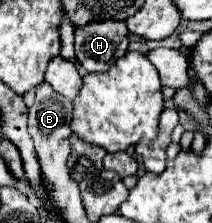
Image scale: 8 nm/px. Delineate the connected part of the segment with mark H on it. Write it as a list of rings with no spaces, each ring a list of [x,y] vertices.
[[[98,21],[76,29],[76,57],[86,73],[108,71],[128,49],[124,21]]]

